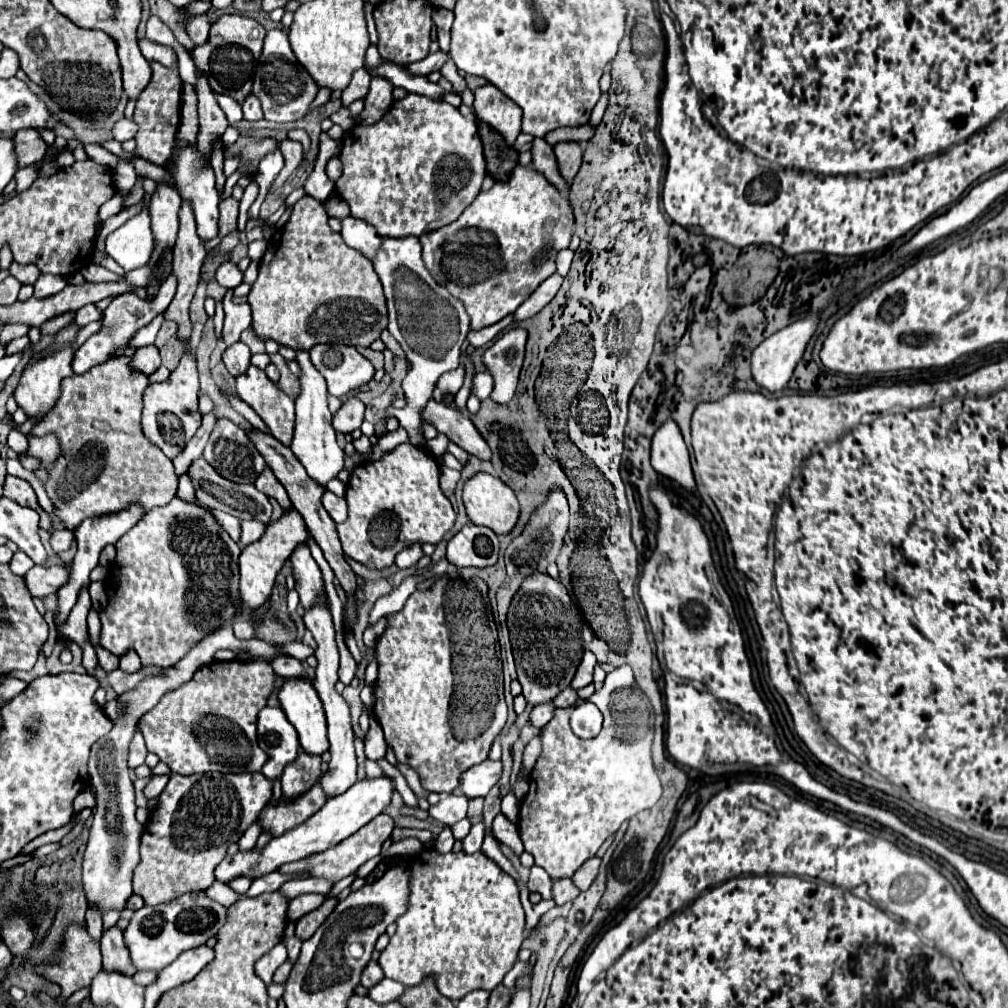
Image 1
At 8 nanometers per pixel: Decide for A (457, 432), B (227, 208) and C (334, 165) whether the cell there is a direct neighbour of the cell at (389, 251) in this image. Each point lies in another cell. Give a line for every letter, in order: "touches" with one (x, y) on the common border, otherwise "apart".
A: touches (423, 408)
B: apart
C: apart

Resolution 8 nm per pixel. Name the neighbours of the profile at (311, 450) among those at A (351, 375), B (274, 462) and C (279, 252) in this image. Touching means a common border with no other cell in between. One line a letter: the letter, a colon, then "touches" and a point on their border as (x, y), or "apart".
A: touches (319, 372)
B: touches (305, 468)
C: touches (302, 348)

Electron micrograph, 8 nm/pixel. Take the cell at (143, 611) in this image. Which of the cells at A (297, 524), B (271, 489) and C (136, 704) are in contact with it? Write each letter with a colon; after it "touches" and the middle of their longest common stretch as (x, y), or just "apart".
A: touches (238, 581)
B: apart
C: touches (196, 643)

